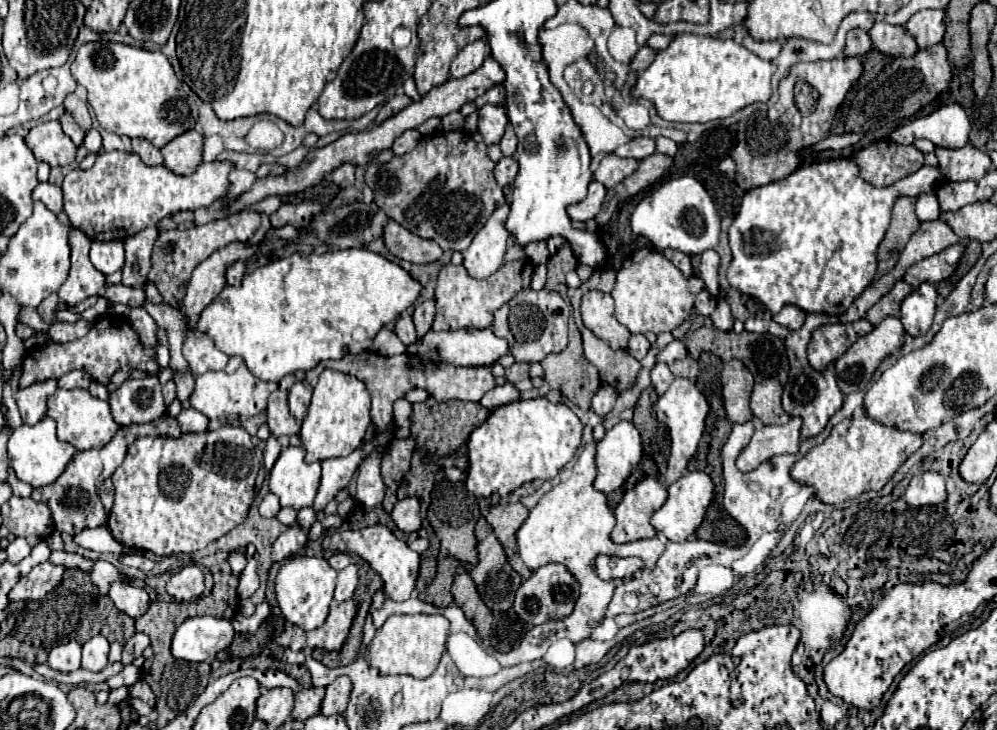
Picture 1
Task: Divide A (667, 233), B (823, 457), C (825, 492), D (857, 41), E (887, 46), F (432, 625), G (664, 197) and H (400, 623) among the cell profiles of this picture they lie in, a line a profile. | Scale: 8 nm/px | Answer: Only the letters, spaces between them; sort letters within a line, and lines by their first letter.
A G
B C
D
E
F H

